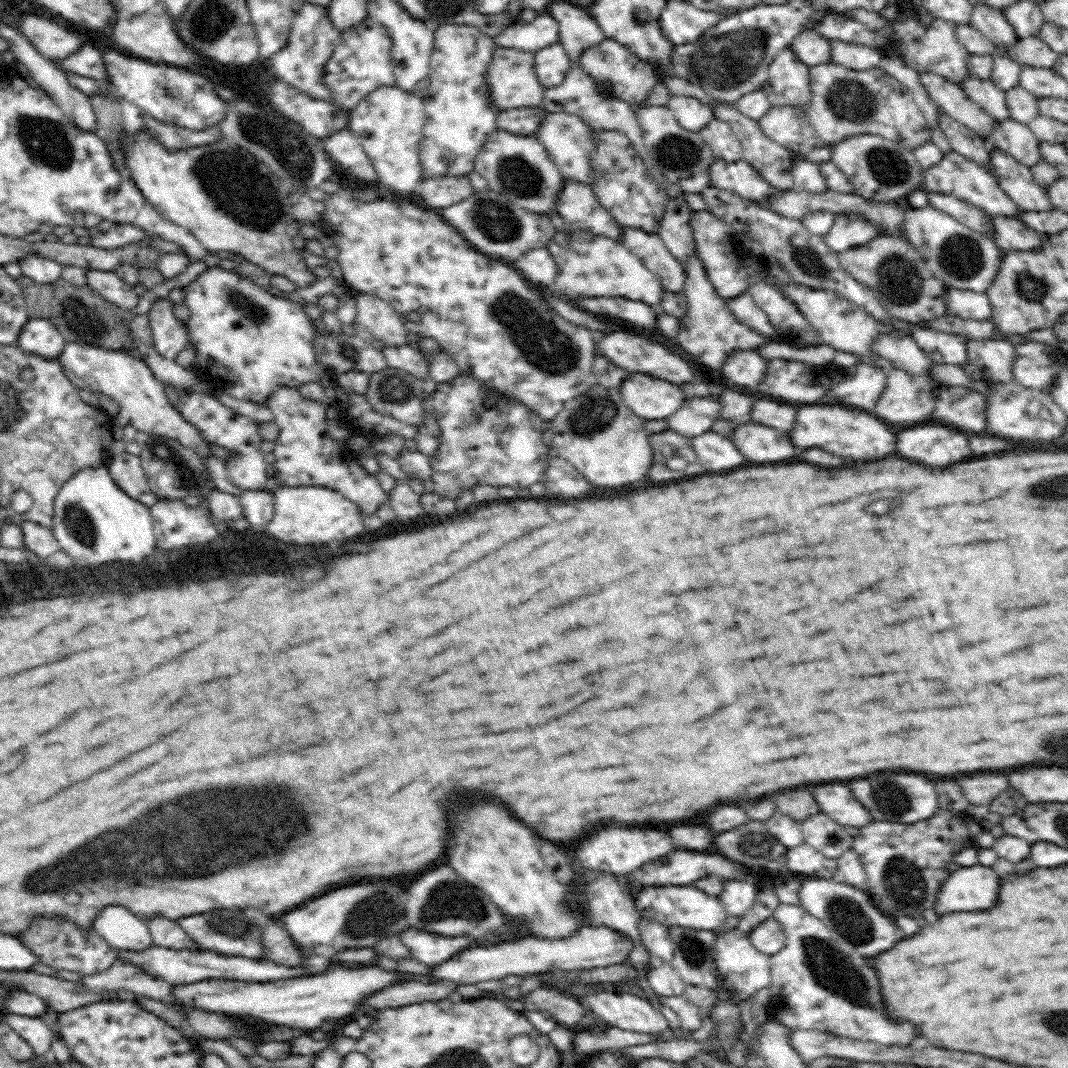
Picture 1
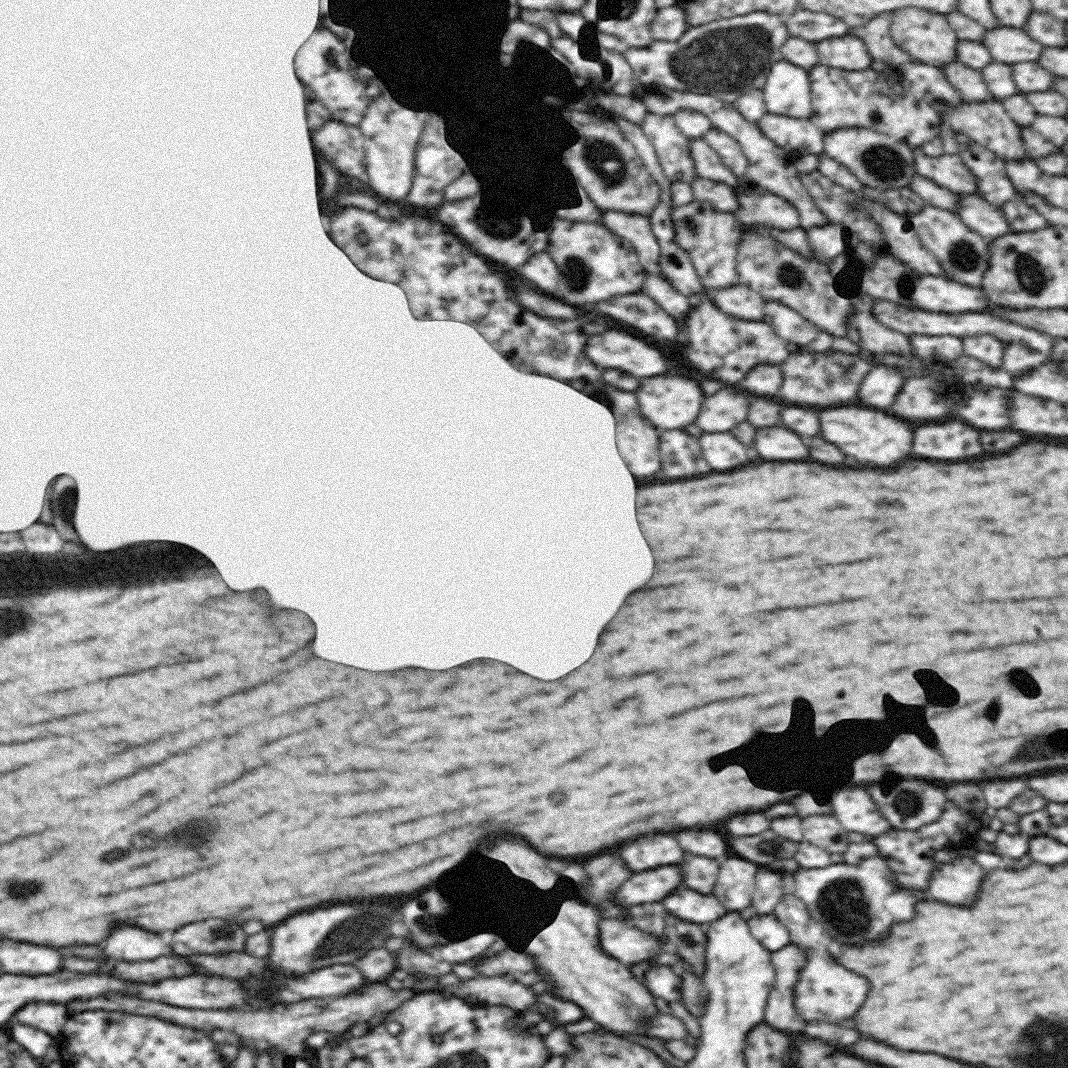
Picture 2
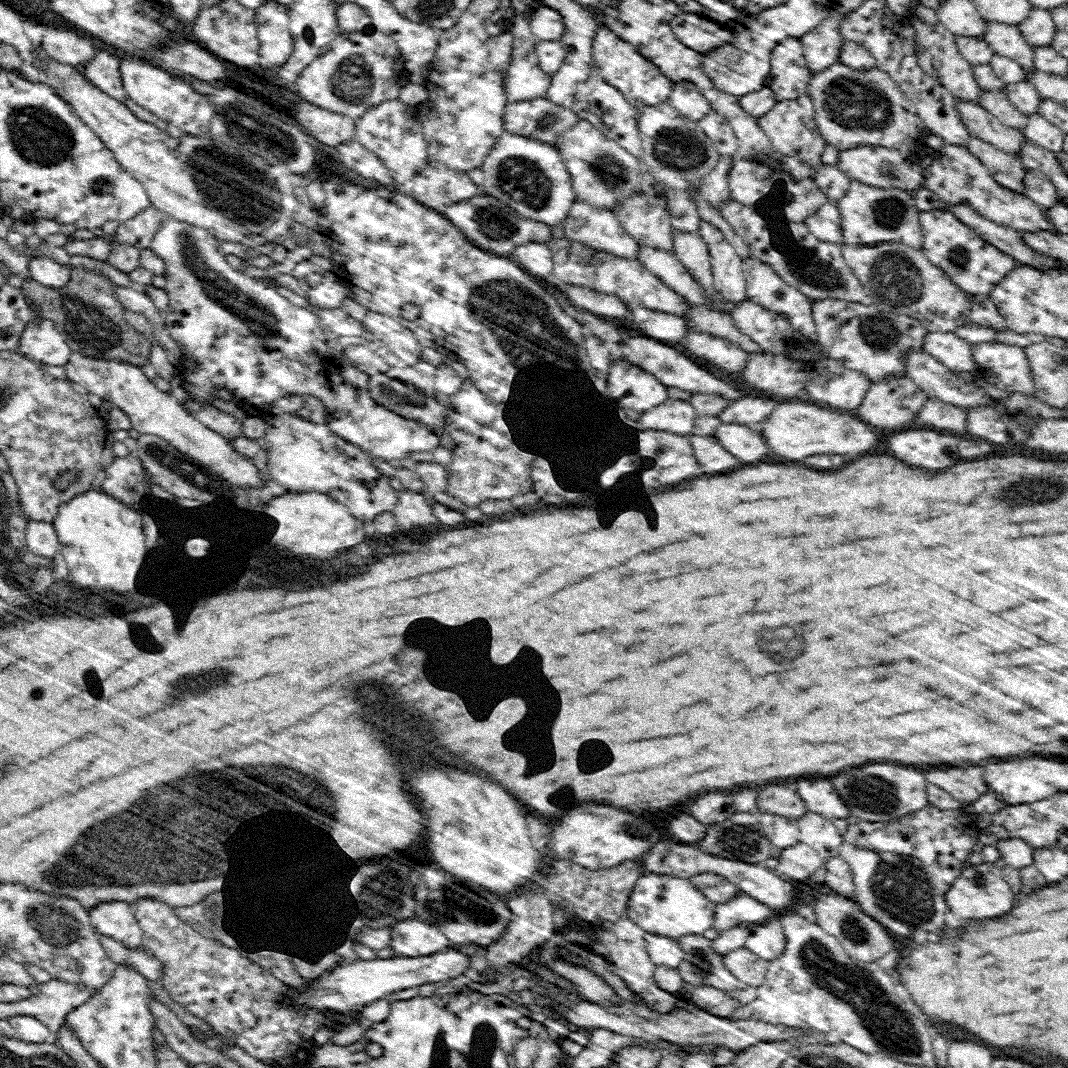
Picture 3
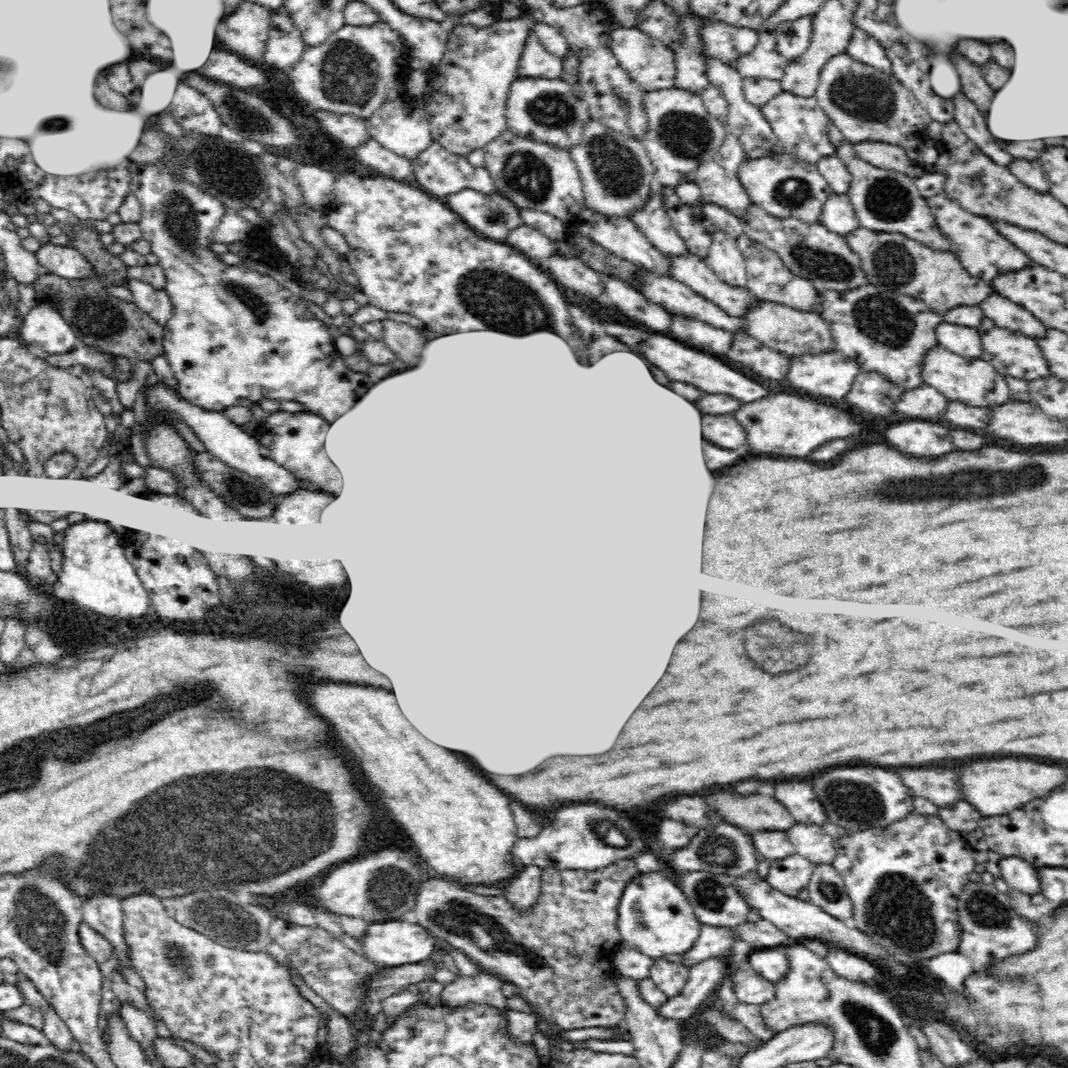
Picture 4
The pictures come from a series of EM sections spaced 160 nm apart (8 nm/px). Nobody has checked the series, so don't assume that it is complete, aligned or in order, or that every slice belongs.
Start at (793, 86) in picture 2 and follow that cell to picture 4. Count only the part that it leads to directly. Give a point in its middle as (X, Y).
(792, 38)

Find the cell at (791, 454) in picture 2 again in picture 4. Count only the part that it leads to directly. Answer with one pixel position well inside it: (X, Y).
(722, 431)

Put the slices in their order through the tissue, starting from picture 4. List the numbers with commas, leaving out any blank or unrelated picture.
4, 3, 1, 2

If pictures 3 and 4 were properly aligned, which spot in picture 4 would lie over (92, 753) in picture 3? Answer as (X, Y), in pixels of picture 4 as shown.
(91, 762)

